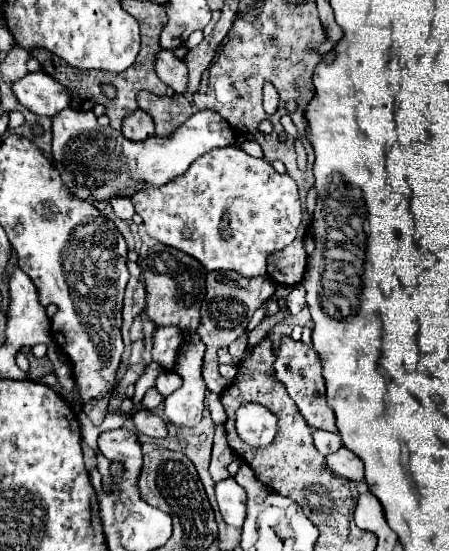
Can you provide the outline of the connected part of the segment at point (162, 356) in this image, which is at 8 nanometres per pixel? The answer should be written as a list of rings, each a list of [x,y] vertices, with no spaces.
[[[175,327],[157,329],[153,335],[153,361],[157,361],[163,369],[171,369],[175,365],[177,353],[183,345],[183,333]]]

